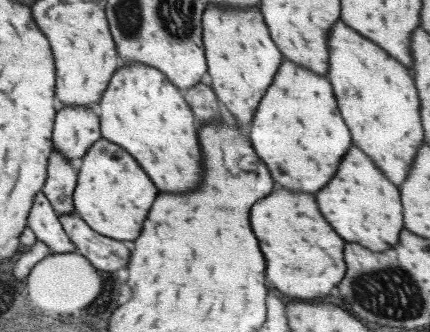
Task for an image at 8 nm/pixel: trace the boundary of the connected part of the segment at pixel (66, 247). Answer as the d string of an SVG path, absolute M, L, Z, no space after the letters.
M41 191L34 195L26 221L26 225L33 231L35 238L42 241L52 253L74 251L74 244L64 233L58 221L58 214Z

